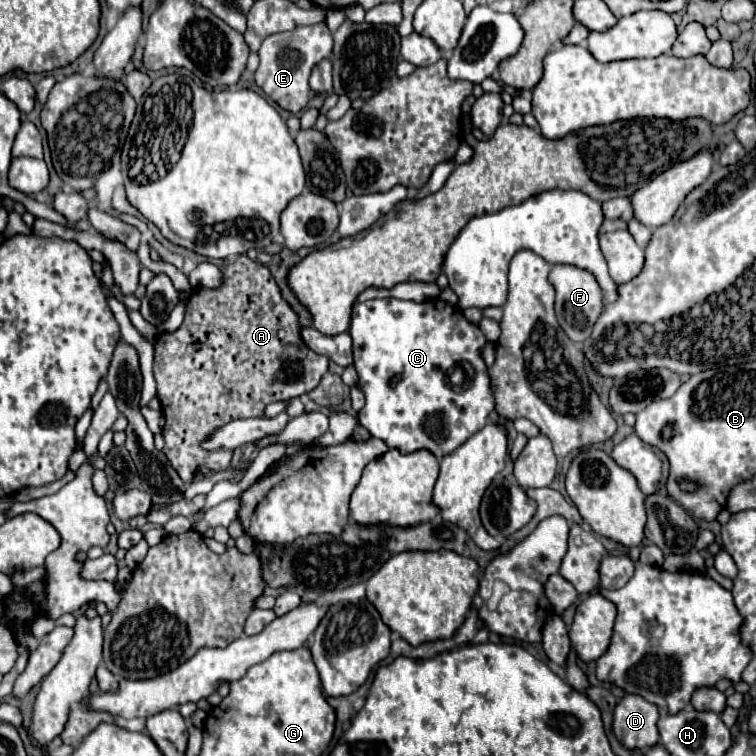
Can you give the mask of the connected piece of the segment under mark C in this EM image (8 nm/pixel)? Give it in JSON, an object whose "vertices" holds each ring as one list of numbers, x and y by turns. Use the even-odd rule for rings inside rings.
{"vertices":[[396,297,354,303,348,333,354,341,354,367,358,371,358,387,366,397,362,411,358,411,358,423,368,429,372,437,382,439,388,447,398,449,400,453,426,449,436,459,442,459,454,453,468,437,472,437,472,433,480,431,488,423,488,417,496,407,496,399,492,397,492,377,488,377,488,367,482,357,486,337,480,327,466,321,456,305,450,305,440,297,422,303,402,301],[456,363,468,363,474,371,472,381,462,391,454,391,448,385,448,371],[396,373,402,375,402,381,392,389,388,381]]}

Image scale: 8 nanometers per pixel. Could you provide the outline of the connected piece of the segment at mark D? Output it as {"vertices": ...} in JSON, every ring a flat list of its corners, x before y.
{"vertices":[[626,695,616,705,616,711,614,711,614,735,622,743,622,747,626,747,626,749,648,749,648,747,656,745,660,741,656,723,658,723,658,707,648,703,646,699,638,697,638,695]]}

